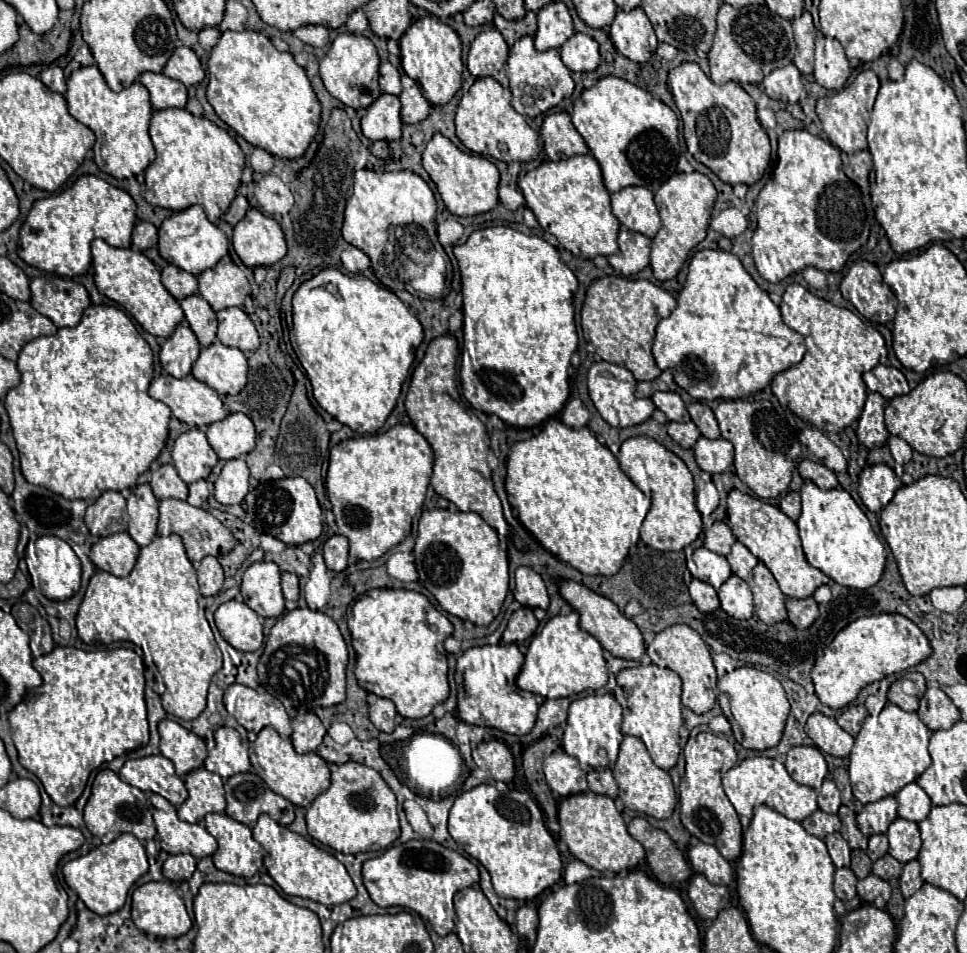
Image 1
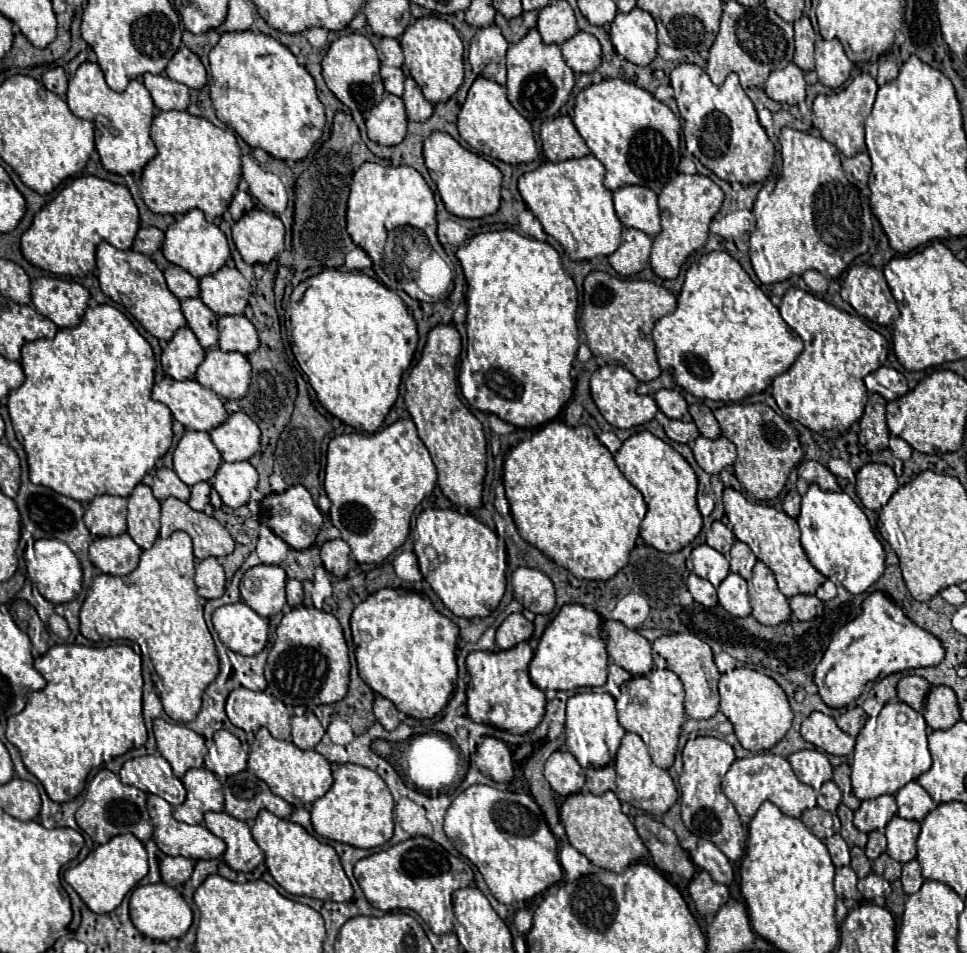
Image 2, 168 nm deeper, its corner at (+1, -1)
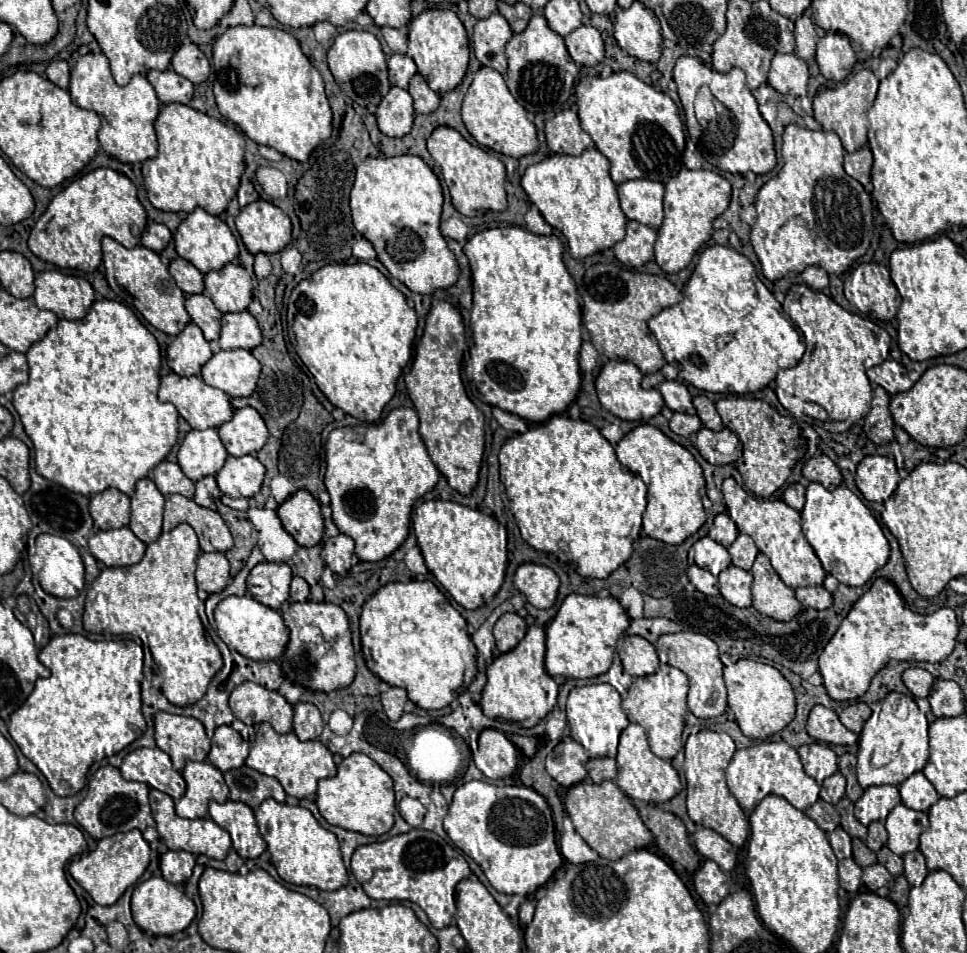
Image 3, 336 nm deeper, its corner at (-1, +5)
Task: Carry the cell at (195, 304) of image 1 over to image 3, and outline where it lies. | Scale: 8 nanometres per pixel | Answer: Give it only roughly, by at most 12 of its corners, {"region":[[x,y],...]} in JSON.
{"region":[[201,293],[187,297],[187,313],[207,341],[217,341],[223,313]]}

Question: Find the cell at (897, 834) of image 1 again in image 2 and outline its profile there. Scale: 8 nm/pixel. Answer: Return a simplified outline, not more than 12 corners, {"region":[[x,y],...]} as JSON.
{"region":[[893,817],[887,855],[899,863],[917,857],[919,821]]}

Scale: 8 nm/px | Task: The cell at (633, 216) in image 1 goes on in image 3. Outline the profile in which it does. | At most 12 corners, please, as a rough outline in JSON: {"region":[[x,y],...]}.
{"region":[[631,179],[617,187],[627,219],[663,223],[663,183]]}

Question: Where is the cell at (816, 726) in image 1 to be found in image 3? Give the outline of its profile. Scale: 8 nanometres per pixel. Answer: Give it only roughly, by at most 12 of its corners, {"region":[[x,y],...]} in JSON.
{"region":[[815,705],[807,733],[831,745],[853,745],[851,733],[833,709]]}

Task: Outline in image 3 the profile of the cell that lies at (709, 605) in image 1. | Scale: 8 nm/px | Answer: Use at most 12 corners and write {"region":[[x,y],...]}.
{"region":[[697,565],[689,581],[705,595],[719,595],[717,579]]}

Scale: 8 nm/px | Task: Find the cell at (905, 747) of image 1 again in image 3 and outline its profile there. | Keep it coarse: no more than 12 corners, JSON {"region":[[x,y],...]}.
{"region":[[913,697],[872,706],[857,779],[901,785],[929,759],[929,722]]}

